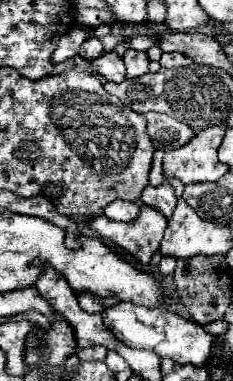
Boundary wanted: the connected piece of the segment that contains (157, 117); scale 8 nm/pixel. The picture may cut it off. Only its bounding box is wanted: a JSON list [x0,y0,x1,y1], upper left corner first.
[144,111,194,151]

